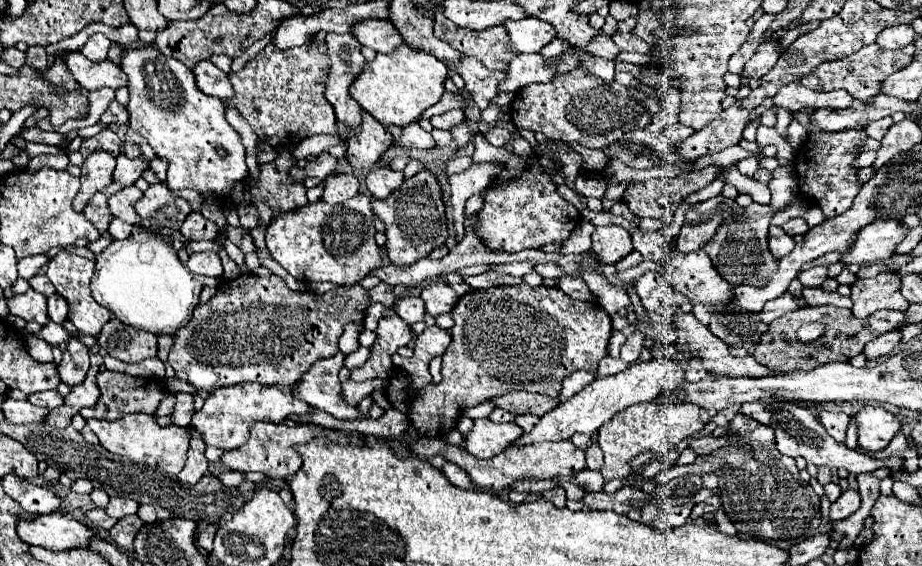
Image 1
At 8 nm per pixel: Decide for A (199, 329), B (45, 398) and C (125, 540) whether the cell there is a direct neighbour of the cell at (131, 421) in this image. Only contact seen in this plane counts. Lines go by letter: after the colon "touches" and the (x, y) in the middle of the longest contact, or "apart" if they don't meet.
A: apart
B: apart
C: apart

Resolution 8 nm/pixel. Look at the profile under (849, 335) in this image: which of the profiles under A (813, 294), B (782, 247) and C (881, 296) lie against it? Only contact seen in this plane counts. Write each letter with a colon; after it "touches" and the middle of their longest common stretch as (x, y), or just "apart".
A: touches (829, 304)
B: apart
C: touches (874, 312)

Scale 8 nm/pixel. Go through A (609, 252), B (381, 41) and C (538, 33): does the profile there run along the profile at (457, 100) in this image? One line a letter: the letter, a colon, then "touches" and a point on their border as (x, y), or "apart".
A: apart
B: apart
C: apart

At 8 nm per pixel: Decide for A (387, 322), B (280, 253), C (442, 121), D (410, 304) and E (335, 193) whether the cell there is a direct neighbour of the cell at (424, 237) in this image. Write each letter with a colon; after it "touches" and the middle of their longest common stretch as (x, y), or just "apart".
A: apart
B: touches (371, 206)
C: apart
D: apart
E: apart

